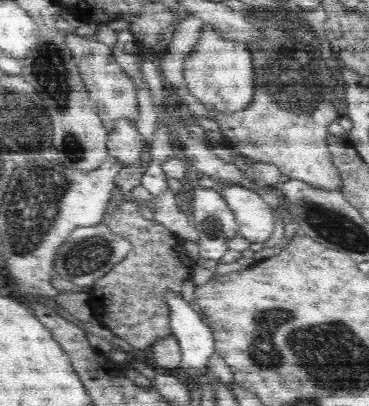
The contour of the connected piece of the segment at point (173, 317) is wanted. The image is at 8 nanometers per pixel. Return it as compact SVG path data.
M168 294L164 300L170 310L168 319L172 334L181 348L181 368L186 370L186 376L199 386L208 360L215 353L213 334L184 298Z

